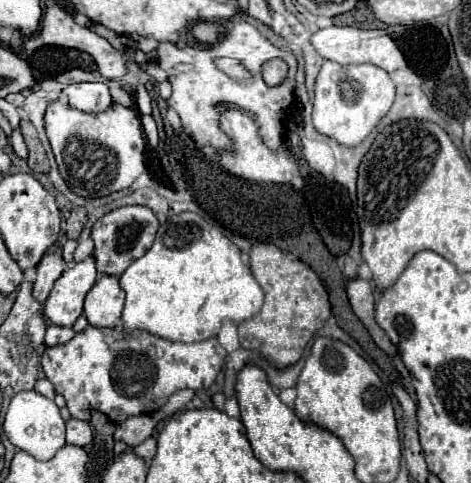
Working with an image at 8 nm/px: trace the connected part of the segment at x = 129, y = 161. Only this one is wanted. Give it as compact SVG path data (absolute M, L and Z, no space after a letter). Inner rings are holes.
M57 99L45 111L45 131L65 183L81 197L103 197L129 189L145 169L141 121L134 109L119 103L111 103L109 111L83 113L69 107L65 99Z

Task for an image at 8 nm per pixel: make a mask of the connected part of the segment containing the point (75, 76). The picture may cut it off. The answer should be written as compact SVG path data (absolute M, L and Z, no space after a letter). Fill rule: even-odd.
M72 69L60 73L53 77L53 79L64 85L80 82L107 82L108 80L103 78L98 71L85 71L82 69Z

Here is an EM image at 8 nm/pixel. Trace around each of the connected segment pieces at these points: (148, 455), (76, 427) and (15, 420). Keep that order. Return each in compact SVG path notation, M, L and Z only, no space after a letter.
M149 437L149 439L145 439L141 445L137 445L137 447L133 449L133 453L135 453L137 457L141 457L145 463L151 463L153 457L155 457L155 449L157 449L157 441L155 441L153 437Z
M69 419L67 421L67 443L85 447L91 439L93 439L93 431L91 431L89 423L79 421L79 419Z
M21 391L11 399L3 421L3 431L15 447L31 453L39 461L49 461L57 449L65 445L65 421L59 415L59 407L55 401L45 399L37 391Z

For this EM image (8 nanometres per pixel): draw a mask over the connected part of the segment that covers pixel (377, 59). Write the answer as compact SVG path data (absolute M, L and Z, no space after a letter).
M327 27L327 29L319 29L313 37L311 37L313 47L317 49L317 53L323 59L341 63L341 65L357 65L357 63L373 63L389 73L397 71L397 69L405 69L407 61L403 57L403 53L399 51L399 47L395 45L395 41L385 33L385 31L365 31L365 29L357 29L357 27Z

